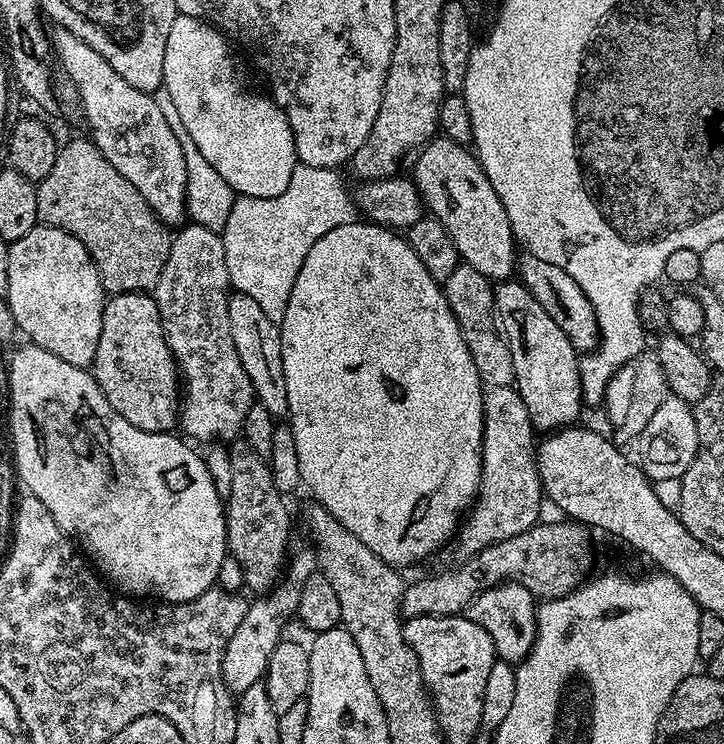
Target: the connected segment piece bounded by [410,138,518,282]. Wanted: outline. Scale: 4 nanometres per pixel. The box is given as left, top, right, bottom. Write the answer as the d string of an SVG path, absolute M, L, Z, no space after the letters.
M433 138L419 149L415 160L416 165L410 171L410 176L416 183L420 199L424 201L424 207L430 213L431 219L446 226L446 234L450 234L461 261L474 266L474 270L478 270L478 274L482 274L487 280L499 282L513 279L518 268L516 237L512 235L510 218L506 218L506 206L502 206L502 198L494 194L494 186L490 186L490 178L486 178L475 151L447 138Z

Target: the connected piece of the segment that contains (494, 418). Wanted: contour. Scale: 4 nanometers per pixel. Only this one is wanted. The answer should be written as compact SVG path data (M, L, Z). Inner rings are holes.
M512 384L488 388L484 393L480 489L458 529L455 544L460 558L476 556L498 542L506 542L506 538L530 530L541 519L537 443L538 433L532 426L530 410L526 410L526 402L522 402L518 390Z

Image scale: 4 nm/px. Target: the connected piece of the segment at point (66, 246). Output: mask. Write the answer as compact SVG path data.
M37 226L30 230L30 234L26 234L26 238L18 238L17 240L11 241L8 250L8 290L6 295L10 310L16 319L17 329L21 333L25 332L28 335L25 337L31 343L37 344L42 350L50 350L50 354L58 354L58 358L62 358L62 362L70 362L70 366L91 369L92 363L94 362L94 354L98 350L98 334L102 334L102 314L104 313L106 293L100 281L98 270L86 250L86 246L82 246L82 242L78 242L78 238L74 238L74 234L63 232L61 228Z

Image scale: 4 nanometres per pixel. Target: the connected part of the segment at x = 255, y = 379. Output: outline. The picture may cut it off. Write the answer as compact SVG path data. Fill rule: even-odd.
M235 291L224 306L224 322L228 325L228 336L234 342L242 368L250 377L256 400L270 410L274 418L288 415L289 399L286 395L285 370L282 368L282 344L280 327L272 323L254 298Z

